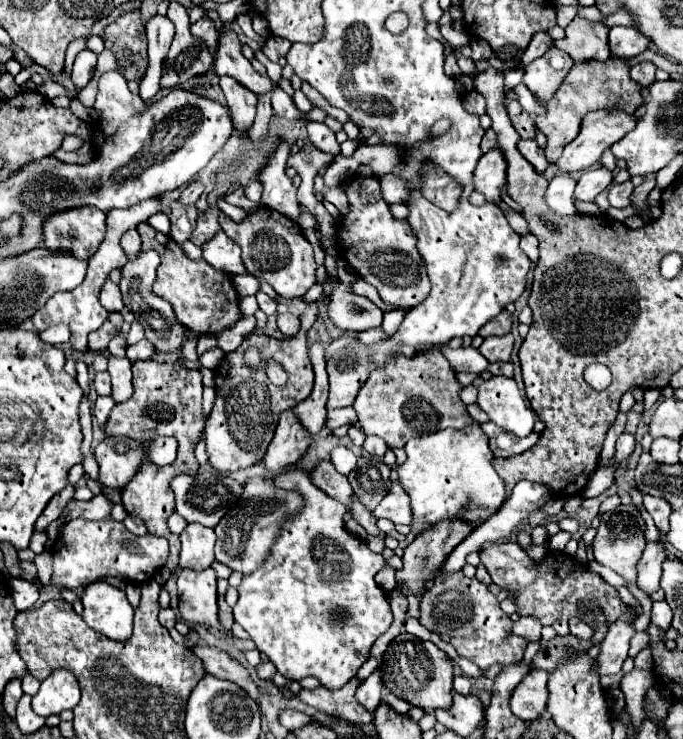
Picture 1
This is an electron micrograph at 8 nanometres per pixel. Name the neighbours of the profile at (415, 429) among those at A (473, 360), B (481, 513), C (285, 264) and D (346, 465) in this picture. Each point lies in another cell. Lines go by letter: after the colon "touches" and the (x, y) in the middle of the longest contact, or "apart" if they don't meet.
A: touches (447, 360)
B: touches (437, 431)
C: apart
D: apart

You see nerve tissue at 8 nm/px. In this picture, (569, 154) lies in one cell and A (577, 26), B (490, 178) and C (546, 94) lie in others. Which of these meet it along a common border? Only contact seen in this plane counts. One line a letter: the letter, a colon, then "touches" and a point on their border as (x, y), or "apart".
A: apart
B: apart
C: apart

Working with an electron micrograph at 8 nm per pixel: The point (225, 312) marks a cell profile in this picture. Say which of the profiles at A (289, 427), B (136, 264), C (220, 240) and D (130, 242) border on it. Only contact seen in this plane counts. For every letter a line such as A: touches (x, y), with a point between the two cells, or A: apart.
A: apart
B: touches (159, 295)
C: touches (214, 268)
D: touches (140, 240)

